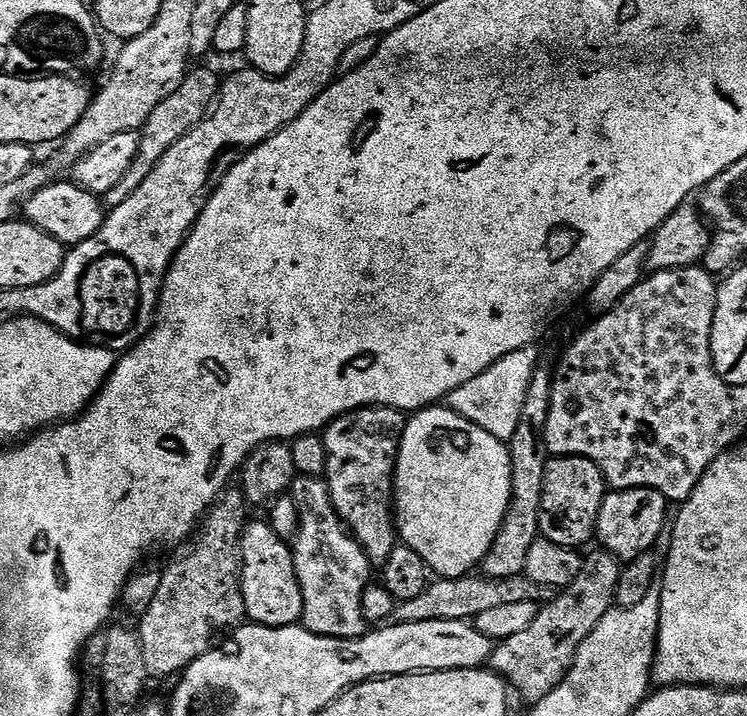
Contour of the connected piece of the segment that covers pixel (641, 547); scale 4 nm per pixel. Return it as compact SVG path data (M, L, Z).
M621 488L609 491L604 497L596 523L596 536L604 543L601 544L603 551L621 562L633 560L653 551L657 547L656 539L663 532L665 535L666 521L669 519L668 508L670 501L653 488Z

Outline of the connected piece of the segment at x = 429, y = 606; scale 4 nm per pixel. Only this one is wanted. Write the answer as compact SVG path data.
M469 574L458 578L433 579L423 594L418 598L401 600L396 606L395 623L434 622L435 620L467 620L475 621L478 614L497 606L506 606L513 602L534 602L540 604L552 600L558 595L554 586L544 586L542 582L534 582L529 576L511 576L505 580L491 580L483 574Z

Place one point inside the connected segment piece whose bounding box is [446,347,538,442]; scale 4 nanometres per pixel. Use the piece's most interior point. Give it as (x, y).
(493, 399)

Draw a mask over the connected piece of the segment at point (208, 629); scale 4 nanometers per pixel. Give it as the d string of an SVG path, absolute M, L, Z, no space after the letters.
M229 487L209 508L198 531L183 549L185 552L169 568L167 565L163 569L158 594L138 625L142 658L146 658L149 677L175 677L183 673L198 658L213 651L228 631L229 635L245 623L246 602L240 585L240 542L250 523L248 511L248 497L239 487Z

